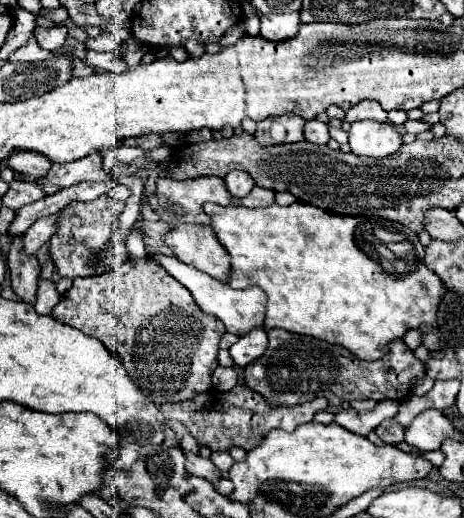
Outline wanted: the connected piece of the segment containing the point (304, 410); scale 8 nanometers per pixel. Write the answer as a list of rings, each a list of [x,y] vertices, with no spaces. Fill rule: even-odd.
[[[235,385],[231,391],[225,393],[211,389],[187,401],[165,403],[161,405],[161,413],[165,415],[165,419],[175,419],[185,423],[185,427],[197,439],[197,443],[209,447],[211,451],[229,451],[231,447],[243,447],[245,451],[251,451],[261,443],[261,439],[271,429],[293,431],[297,425],[313,421],[313,415],[321,409],[327,409],[327,405],[329,405],[327,399],[315,399],[291,409],[289,407],[271,409],[269,403],[261,395],[251,391],[247,385]]]

